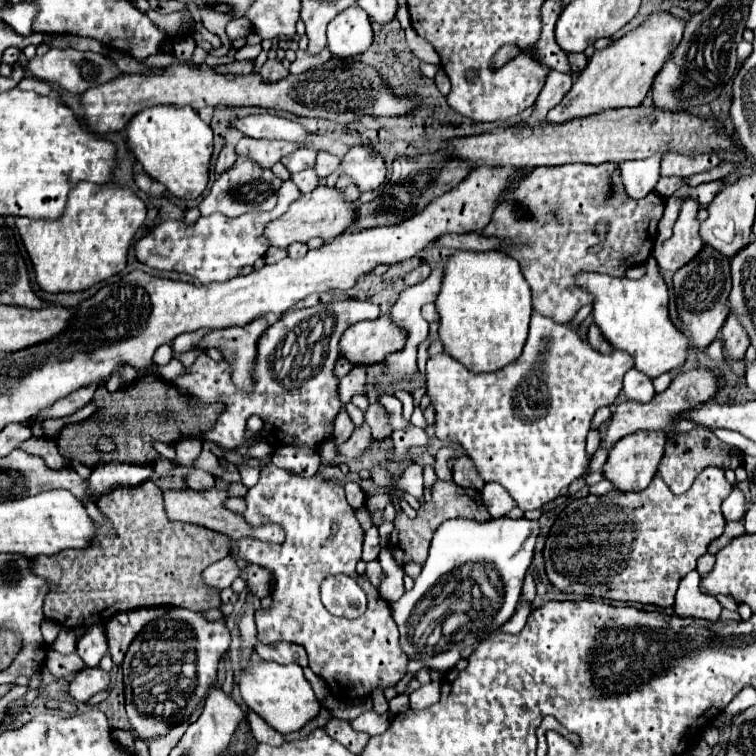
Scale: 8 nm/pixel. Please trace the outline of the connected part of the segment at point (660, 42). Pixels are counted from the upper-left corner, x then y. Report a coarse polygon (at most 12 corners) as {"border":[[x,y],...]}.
{"border":[[654,11],[548,111],[550,123],[640,105],[686,29]]}

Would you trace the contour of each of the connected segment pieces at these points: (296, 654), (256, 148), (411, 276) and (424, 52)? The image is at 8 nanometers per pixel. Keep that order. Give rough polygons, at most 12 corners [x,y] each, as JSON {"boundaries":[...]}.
{"boundaries":[[[294,643],[262,645],[254,651],[276,663],[308,665],[306,651]],[[250,139],[236,143],[236,155],[250,157],[270,169],[296,143]],[[422,263],[404,277],[406,285],[420,283],[430,275],[428,263]],[[412,27],[406,41],[412,53],[426,63],[440,63],[434,47]]]}

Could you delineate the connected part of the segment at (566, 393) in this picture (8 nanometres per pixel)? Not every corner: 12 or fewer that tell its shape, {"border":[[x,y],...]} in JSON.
{"border":[[534,313],[522,355],[428,359],[436,435],[522,511],[588,469],[634,361]]}

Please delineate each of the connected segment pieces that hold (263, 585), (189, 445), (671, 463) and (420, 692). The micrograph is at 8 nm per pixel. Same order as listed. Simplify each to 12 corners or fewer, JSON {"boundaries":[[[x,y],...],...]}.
{"boundaries":[[[249,564],[244,573],[250,595],[270,595],[270,575]],[[198,441],[178,443],[176,461],[192,467],[198,457]],[[706,429],[674,435],[658,473],[684,493],[706,467],[738,469],[744,453]],[[440,681],[410,693],[412,709],[426,709],[440,699]]]}

